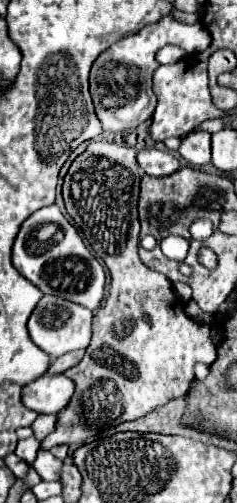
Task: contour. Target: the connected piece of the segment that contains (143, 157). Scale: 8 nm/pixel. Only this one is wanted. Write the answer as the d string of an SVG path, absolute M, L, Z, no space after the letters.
M159 149L139 151L137 153L137 163L147 175L153 175L153 177L167 177L181 167L177 157L173 157L167 151L159 151Z

